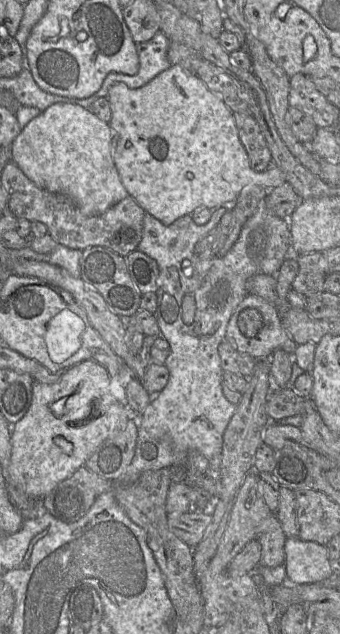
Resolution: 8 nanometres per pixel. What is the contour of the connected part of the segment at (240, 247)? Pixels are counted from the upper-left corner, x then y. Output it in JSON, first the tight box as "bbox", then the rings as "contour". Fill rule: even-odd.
{"bbox":[118,200,299,483],"contour":[[[261,200],[254,214],[243,225],[239,238],[237,239],[233,247],[229,250],[229,252],[224,257],[222,258],[214,257],[211,259],[200,259],[199,257],[197,257],[195,254],[196,244],[204,236],[206,236],[214,227],[219,225],[222,216],[225,214],[225,212],[228,210],[229,207],[230,206],[220,206],[212,210],[213,212],[212,212],[212,216],[210,220],[204,225],[197,225],[193,221],[192,216],[190,214],[180,217],[179,219],[177,219],[170,225],[164,225],[162,222],[160,222],[158,219],[156,219],[149,213],[145,213],[144,215],[143,236],[142,236],[141,242],[138,245],[137,250],[143,252],[144,254],[154,259],[159,268],[159,276],[157,278],[157,291],[156,291],[156,294],[158,297],[158,310],[155,315],[158,319],[158,325],[161,332],[160,336],[168,341],[170,345],[170,349],[171,349],[171,353],[165,362],[165,365],[169,370],[170,377],[169,377],[167,386],[158,395],[152,396],[152,401],[149,404],[149,406],[146,408],[146,410],[144,411],[142,416],[136,416],[138,424],[139,424],[139,430],[138,430],[137,444],[135,448],[135,455],[133,457],[131,464],[126,469],[125,473],[118,479],[121,483],[132,483],[135,480],[137,480],[146,471],[157,470],[157,469],[162,469],[166,467],[184,467],[186,464],[188,455],[193,451],[197,451],[201,453],[209,461],[211,474],[218,474],[218,479],[219,479],[219,470],[220,470],[221,459],[222,459],[223,436],[231,418],[233,417],[237,409],[237,405],[234,405],[231,402],[229,402],[229,400],[225,397],[223,393],[223,389],[222,389],[223,369],[221,367],[219,346],[224,340],[226,340],[227,327],[233,313],[235,312],[240,302],[246,297],[246,295],[248,295],[248,292],[246,289],[247,280],[256,274],[267,274],[267,275],[276,276],[281,268],[281,265],[285,261],[285,259],[293,258],[297,260],[299,256],[299,254],[296,254],[296,252],[294,252],[294,250],[292,249],[289,220],[280,218],[274,215],[267,208],[265,204],[265,200]],[[220,282],[227,282],[229,284],[230,293],[224,303],[215,304],[213,302],[213,290],[217,286],[217,284]],[[186,295],[193,297],[195,301],[195,313],[194,313],[194,319],[193,319],[192,324],[186,324],[183,320],[182,302]]]}

